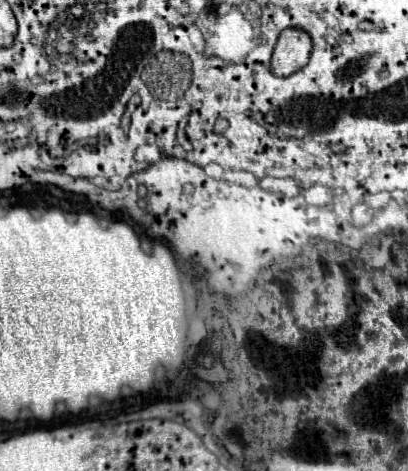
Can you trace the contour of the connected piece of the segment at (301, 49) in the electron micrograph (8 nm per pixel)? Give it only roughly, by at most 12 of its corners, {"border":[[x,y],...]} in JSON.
{"border":[[299,27],[283,29],[271,59],[287,77],[305,67],[313,43]]}

